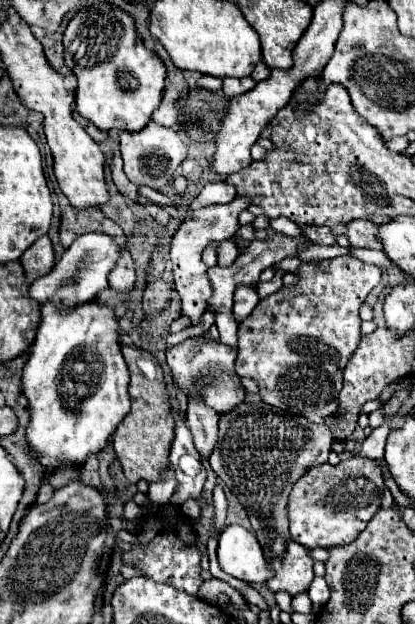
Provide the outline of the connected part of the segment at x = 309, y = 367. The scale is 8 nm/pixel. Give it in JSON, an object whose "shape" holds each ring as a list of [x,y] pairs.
{"shape":[[[341,255],[319,265],[303,263],[297,275],[301,277],[297,285],[283,287],[281,291],[261,299],[253,313],[239,323],[239,355],[235,371],[239,377],[249,377],[257,383],[259,395],[265,403],[283,411],[293,411],[293,415],[301,415],[311,423],[323,423],[339,407],[337,395],[341,391],[341,375],[347,359],[361,341],[361,323],[353,321],[359,321],[359,307],[371,289],[381,281],[383,271],[375,265],[359,261],[353,255]]]}

